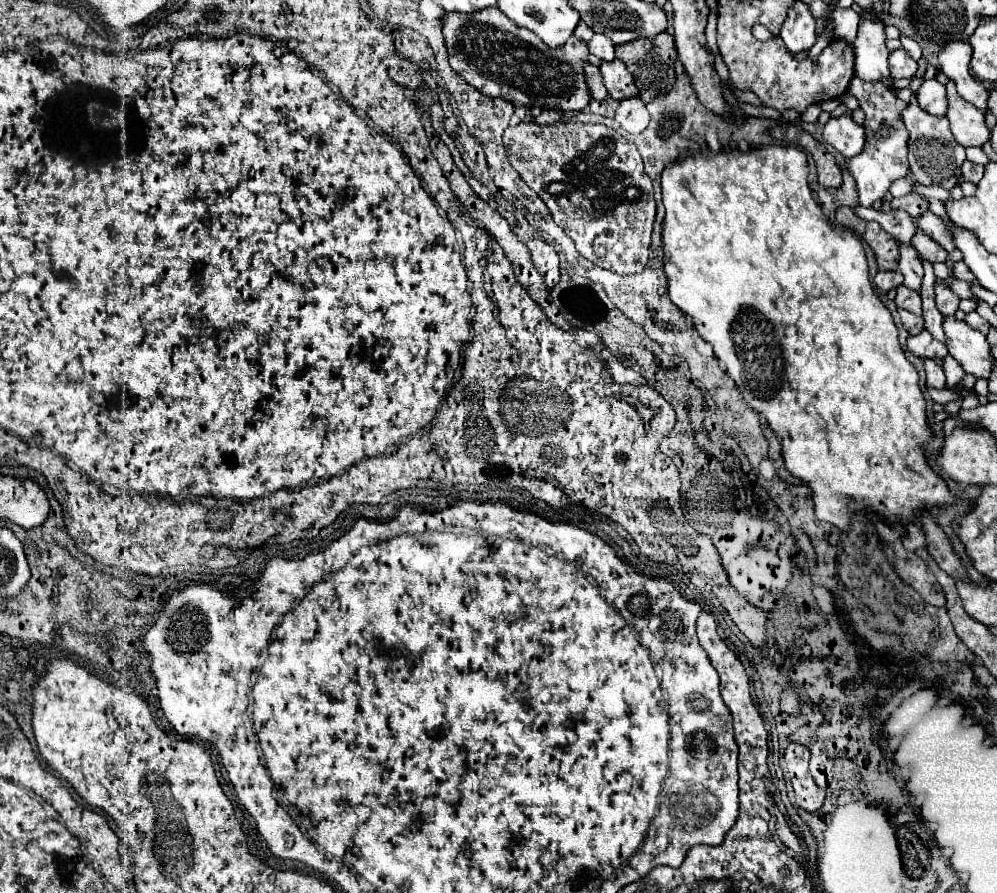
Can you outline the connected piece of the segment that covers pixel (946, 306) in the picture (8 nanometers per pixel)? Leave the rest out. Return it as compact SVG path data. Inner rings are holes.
M941 281L935 283L935 303L943 317L953 315L959 309L959 297Z

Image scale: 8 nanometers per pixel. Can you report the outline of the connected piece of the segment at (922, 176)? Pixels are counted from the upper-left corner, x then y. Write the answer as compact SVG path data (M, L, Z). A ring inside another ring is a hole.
M915 95L907 103L907 107L901 111L901 119L905 127L909 129L909 177L921 185L940 186L950 191L958 184L959 175L961 175L961 165L965 161L965 149L953 139L949 131L949 121L945 117L933 117L925 113Z

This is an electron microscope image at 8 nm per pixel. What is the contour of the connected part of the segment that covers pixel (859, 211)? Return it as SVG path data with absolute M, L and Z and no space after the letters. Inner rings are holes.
M857 205L853 211L855 211L857 217L861 217L865 221L879 221L881 227L891 237L895 237L903 245L911 247L911 237L917 231L917 227L915 227L913 218L905 210L898 209L890 210L889 213L881 213L881 211L873 209L873 207L865 209L865 207Z

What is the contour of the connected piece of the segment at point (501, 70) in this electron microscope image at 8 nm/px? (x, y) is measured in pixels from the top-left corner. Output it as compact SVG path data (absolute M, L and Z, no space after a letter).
M497 7L483 9L473 15L445 13L443 21L445 21L443 35L447 41L451 67L469 85L475 85L475 89L479 89L483 95L503 97L521 107L539 105L541 109L553 109L553 101L557 101L555 107L559 107L563 111L575 111L575 109L581 111L589 105L591 95L589 95L589 89L585 85L585 75L583 75L583 65L587 63L589 49L585 43L577 41L575 37L571 37L565 45L551 49L537 35L529 33L529 29L521 29L521 27L513 25L513 21L509 17L505 17L505 13L501 13L501 9L497 9Z

